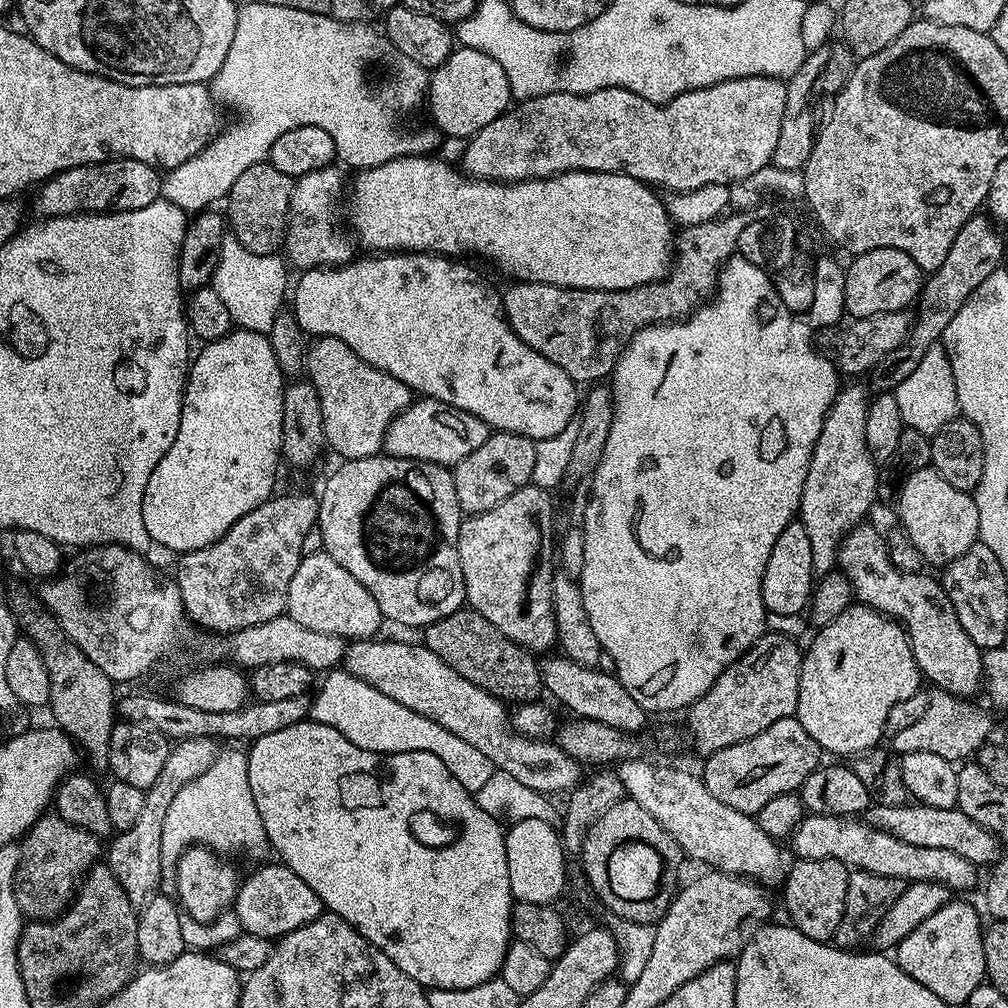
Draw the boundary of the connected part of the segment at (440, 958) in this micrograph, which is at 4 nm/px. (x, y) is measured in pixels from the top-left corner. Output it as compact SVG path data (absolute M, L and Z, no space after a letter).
M305 718L299 720L297 724L291 724L286 730L278 730L275 734L266 734L266 738L258 738L251 741L246 755L249 766L250 788L253 790L254 802L257 803L258 814L262 818L262 826L265 827L267 843L277 852L279 863L284 864L318 898L324 903L325 909L331 915L340 916L362 938L366 938L402 974L410 974L414 982L418 982L426 990L433 988L445 988L446 990L466 990L470 986L478 986L482 982L493 979L499 973L504 964L504 955L508 949L512 935L512 897L510 886L510 871L507 870L507 856L505 840L505 829L501 821L496 820L482 806L478 806L475 795L467 792L446 770L446 762L442 758L434 758L432 752L414 750L413 752L403 752L402 754L382 754L381 752L371 752L362 750L362 746L354 746L350 738L342 738L334 726L320 724L314 719Z

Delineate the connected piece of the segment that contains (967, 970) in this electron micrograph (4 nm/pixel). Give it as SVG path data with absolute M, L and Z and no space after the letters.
M949 899L942 910L930 914L918 930L914 930L894 949L894 959L900 968L910 974L914 982L922 982L926 990L938 994L938 998L950 1006L962 1006L986 980L984 928L975 906L964 900L967 899Z

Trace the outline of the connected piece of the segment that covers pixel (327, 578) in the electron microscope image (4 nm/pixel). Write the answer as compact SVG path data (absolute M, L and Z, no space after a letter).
M323 550L318 554L304 557L300 561L298 570L294 570L294 578L290 578L286 614L294 618L298 626L306 626L306 630L318 630L318 634L342 636L348 642L375 637L379 633L376 631L379 630L380 624L382 625L378 602L374 602L370 590L366 590L366 586L362 586L362 582L358 582L358 578L354 578L354 574L346 570L346 566L338 566L338 562L334 562L334 558L330 558Z

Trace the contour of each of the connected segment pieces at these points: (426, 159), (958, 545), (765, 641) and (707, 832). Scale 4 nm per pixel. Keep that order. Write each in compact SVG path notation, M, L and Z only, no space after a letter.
M413 154L396 156L374 166L362 168L355 173L356 181L352 184L352 201L348 204L348 220L351 235L355 243L360 244L372 254L390 252L427 252L449 258L468 258L473 252L492 264L497 264L513 281L529 284L553 284L563 288L581 288L582 290L630 290L643 284L654 284L668 275L674 263L674 221L668 217L668 210L663 199L656 197L657 191L638 178L630 178L621 172L560 172L557 176L543 176L540 180L478 180L465 174L459 167L451 168L444 160L435 160L432 154Z
M931 466L907 473L903 479L899 527L910 538L918 554L922 554L925 565L947 566L962 558L962 554L966 554L966 550L977 543L980 534L978 506L973 493L950 486L950 482L946 482L946 478L942 478L942 474L938 474Z
M765 631L764 635L744 653L740 659L728 667L719 678L692 703L687 709L688 728L687 735L696 743L696 748L703 754L711 754L718 750L726 750L726 746L734 746L746 738L754 738L754 734L762 734L766 726L774 726L787 716L795 716L798 698L800 697L800 662L802 659L802 648L799 648L788 636L780 632Z
M651 759L626 760L619 765L618 775L622 786L624 787L627 799L638 802L674 842L678 842L681 853L685 857L693 856L696 860L708 864L709 869L717 872L725 872L731 876L742 876L750 880L755 880L761 885L769 886L781 879L782 868L780 872L780 848L781 845L758 826L755 816L747 816L744 812L734 810L734 806L726 806L726 802L718 802L710 790L706 790L703 779L692 772L683 772L680 768L667 768L664 764L651 764Z

